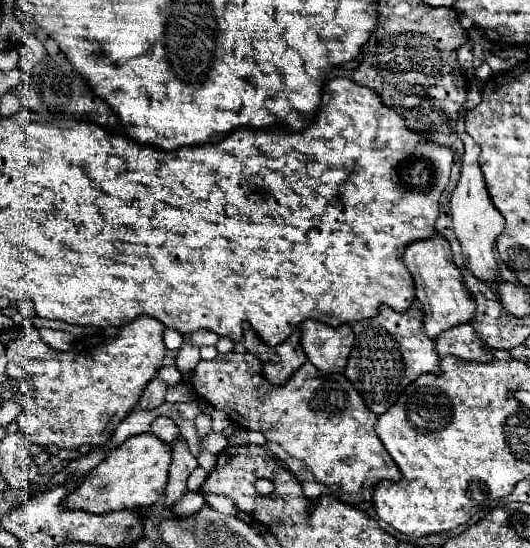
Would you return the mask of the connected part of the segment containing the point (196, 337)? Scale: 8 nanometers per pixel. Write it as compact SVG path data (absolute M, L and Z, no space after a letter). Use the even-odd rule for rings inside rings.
M198 331L198 333L192 333L190 335L190 343L194 347L204 347L204 345L216 345L218 341L218 335L216 333L210 333L210 331Z

